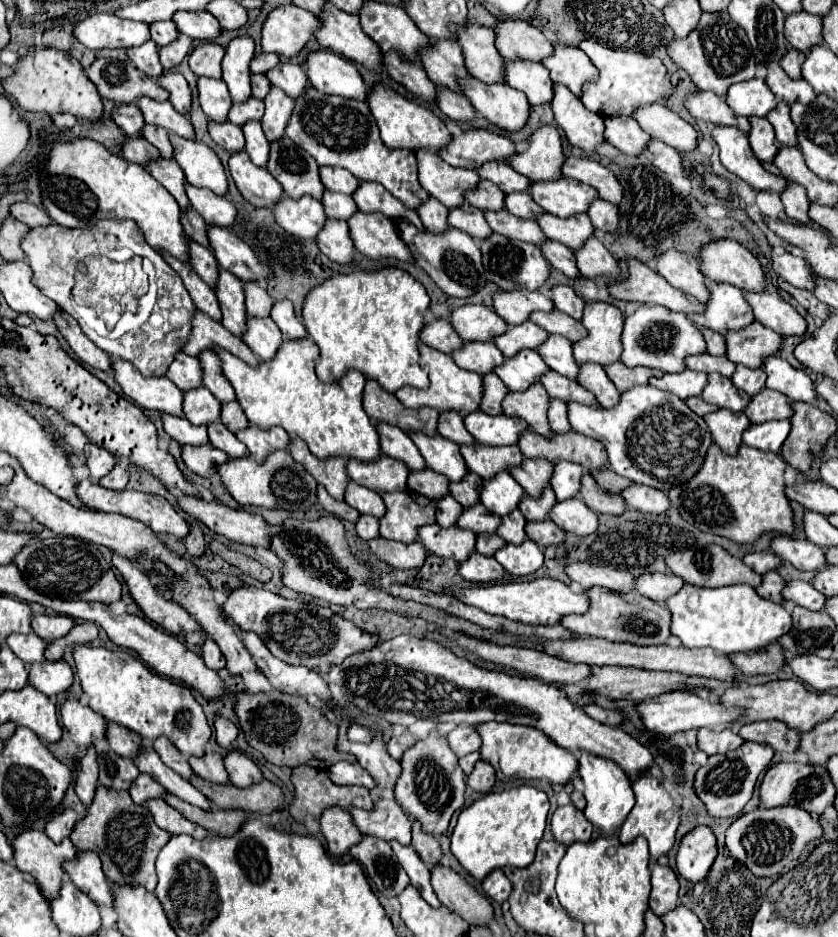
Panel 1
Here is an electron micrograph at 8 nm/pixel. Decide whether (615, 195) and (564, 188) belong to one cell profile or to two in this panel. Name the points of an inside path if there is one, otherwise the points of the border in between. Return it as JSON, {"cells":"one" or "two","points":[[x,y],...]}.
{"cells":"two","points":[[562,176],[576,179],[577,181],[581,181],[581,183],[586,183],[587,185],[594,187],[597,190],[598,198]]}

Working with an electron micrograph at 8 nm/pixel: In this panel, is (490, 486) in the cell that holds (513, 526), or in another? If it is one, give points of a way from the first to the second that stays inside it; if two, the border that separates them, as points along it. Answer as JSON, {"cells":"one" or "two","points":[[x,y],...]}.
{"cells":"two","points":[[502,518],[505,517],[505,515],[508,515],[511,511],[517,510],[519,508]]}

